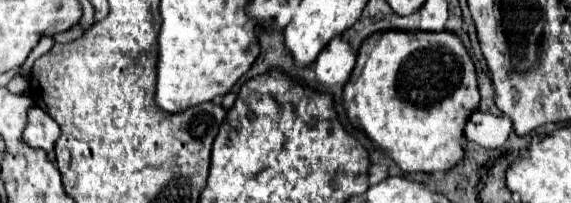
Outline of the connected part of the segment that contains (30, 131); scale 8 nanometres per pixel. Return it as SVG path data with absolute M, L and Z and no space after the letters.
M30 108L28 110L28 124L22 132L22 140L32 148L42 148L50 152L54 148L56 138L60 136L58 124L46 116L42 108Z

